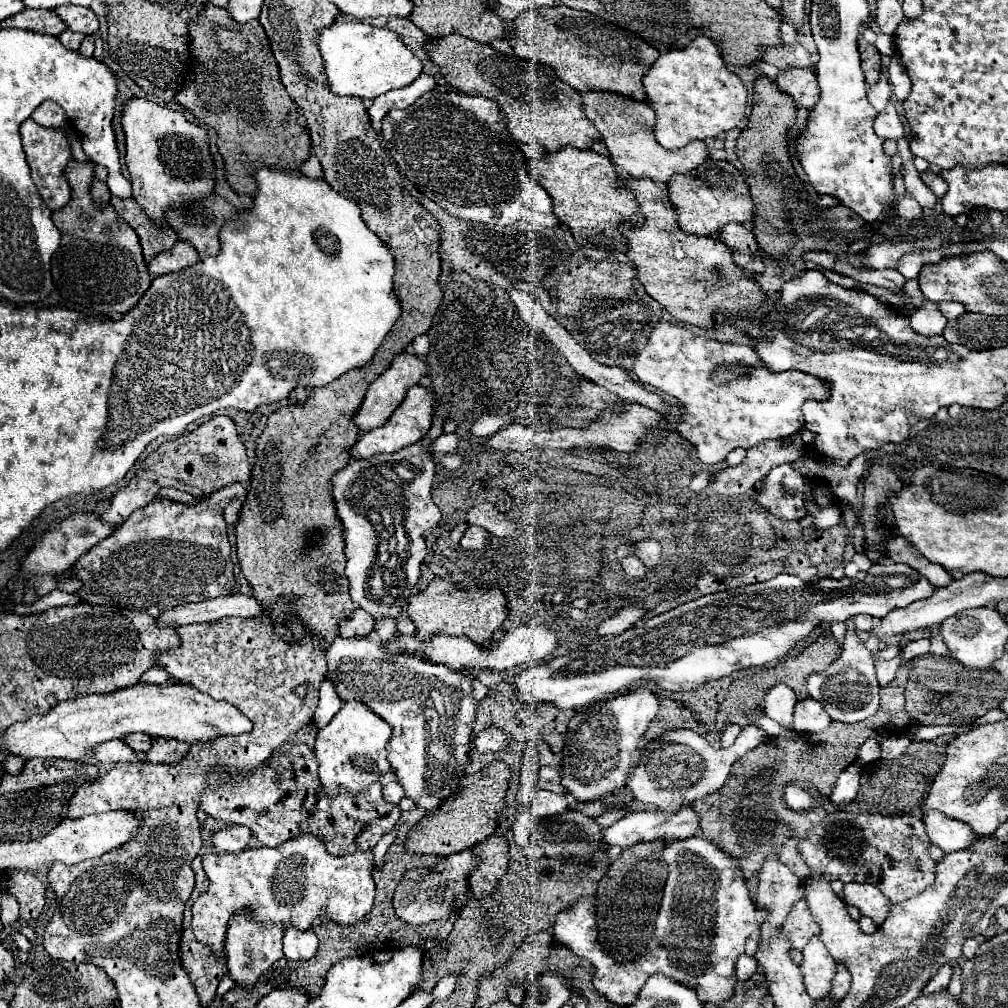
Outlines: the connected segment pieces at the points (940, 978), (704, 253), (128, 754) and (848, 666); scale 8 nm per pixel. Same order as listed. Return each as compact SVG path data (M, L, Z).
M944 964L934 976L932 976L932 980L928 980L928 984L924 986L924 994L932 994L932 992L940 992L940 990L944 990L946 986L948 986L948 982L950 982L950 976L952 976L952 966L950 964Z
M620 178L618 188L630 190L636 196L640 214L644 216L644 222L638 226L620 226L620 234L628 242L628 258L636 268L636 278L678 322L710 330L716 310L746 312L766 300L758 284L732 262L732 252L720 240L680 232L676 210L672 212L672 204L662 186L648 178Z
M110 740L104 744L96 744L92 748L92 756L98 762L106 762L106 764L114 764L114 762L138 762L144 760L144 756L138 756L132 752L132 748L128 748L122 740Z
M858 634L846 636L846 650L842 652L842 656L832 662L824 672L812 672L812 676L808 676L806 688L810 698L822 702L828 716L838 722L862 722L872 716L880 704L880 686L874 674L874 658L868 648L860 642Z

